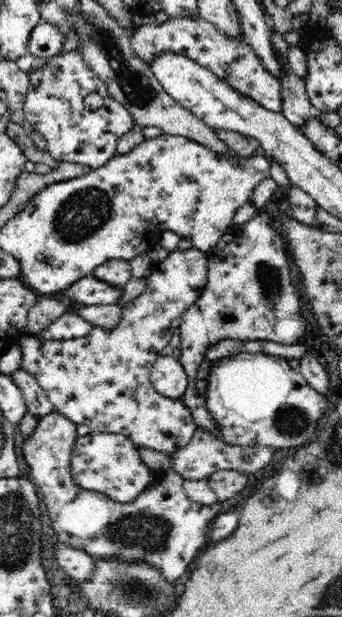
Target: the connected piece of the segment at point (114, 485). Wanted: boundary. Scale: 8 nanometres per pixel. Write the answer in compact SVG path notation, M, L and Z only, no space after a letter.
M90 432L79 436L70 462L74 485L104 494L120 504L132 504L142 493L161 483L161 471L150 468L140 457L140 450L124 435Z

